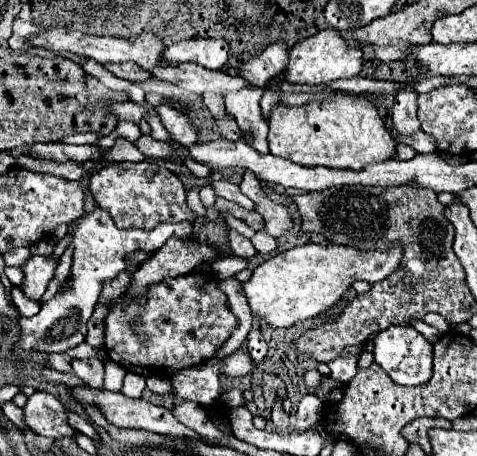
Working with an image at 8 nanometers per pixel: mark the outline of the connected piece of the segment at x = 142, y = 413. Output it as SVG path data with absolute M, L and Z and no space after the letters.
M76 386L72 390L72 396L78 400L78 402L88 402L88 404L94 404L102 410L102 414L106 416L106 420L118 428L142 428L142 430L148 430L148 432L156 432L156 434L168 434L168 436L192 436L194 440L202 440L194 430L186 428L184 424L180 424L174 414L168 410L168 408L160 408L160 406L154 406L142 398L128 398L124 396L122 392L108 392L108 390L92 390L92 388L86 388L86 386Z

